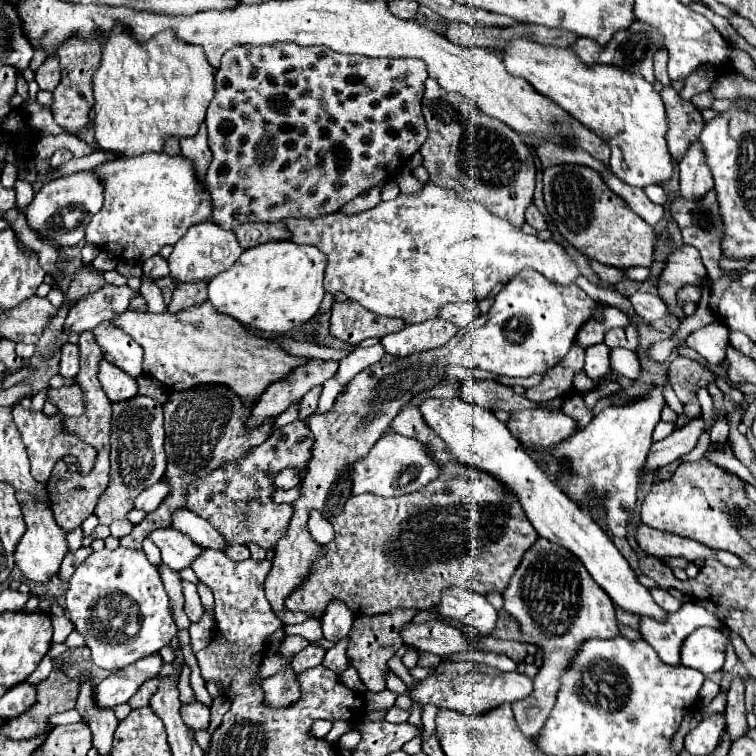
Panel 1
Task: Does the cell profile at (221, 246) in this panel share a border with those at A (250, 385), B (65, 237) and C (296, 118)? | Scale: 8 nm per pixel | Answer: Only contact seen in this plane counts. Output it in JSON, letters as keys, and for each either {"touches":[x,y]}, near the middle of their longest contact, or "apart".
{"A":"apart","B":"apart","C":{"touches":[219,226]}}

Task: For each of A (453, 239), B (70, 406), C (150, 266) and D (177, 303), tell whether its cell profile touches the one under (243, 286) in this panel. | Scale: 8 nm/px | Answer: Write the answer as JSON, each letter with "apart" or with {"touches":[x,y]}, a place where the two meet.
{"A":{"touches":[322,252]},"B":"apart","C":"apart","D":{"touches":[206,291]}}

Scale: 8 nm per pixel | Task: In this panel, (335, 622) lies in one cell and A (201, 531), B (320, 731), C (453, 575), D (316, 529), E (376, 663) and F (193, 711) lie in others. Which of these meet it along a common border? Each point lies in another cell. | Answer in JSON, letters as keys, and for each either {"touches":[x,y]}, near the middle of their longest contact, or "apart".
{"A":"apart","B":"apart","C":{"touches":[342,604]},"D":"apart","E":{"touches":[350,627]},"F":"apart"}

